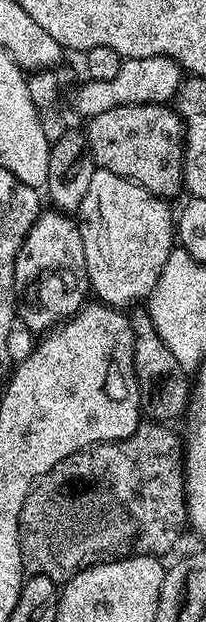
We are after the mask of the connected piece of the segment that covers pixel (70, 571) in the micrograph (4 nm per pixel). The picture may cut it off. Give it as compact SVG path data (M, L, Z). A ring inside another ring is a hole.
M142 423L135 433L120 439L119 441L103 441L100 445L90 445L87 449L76 451L52 471L48 471L41 479L30 488L28 499L22 508L18 532L22 536L22 559L25 568L31 574L48 576L57 583L65 583L75 577L78 572L87 565L102 565L105 561L116 561L120 557L145 557L147 555L163 555L178 541L178 536L188 525L188 512L186 505L186 471L184 468L184 441L181 436L173 433L171 426L166 423Z

